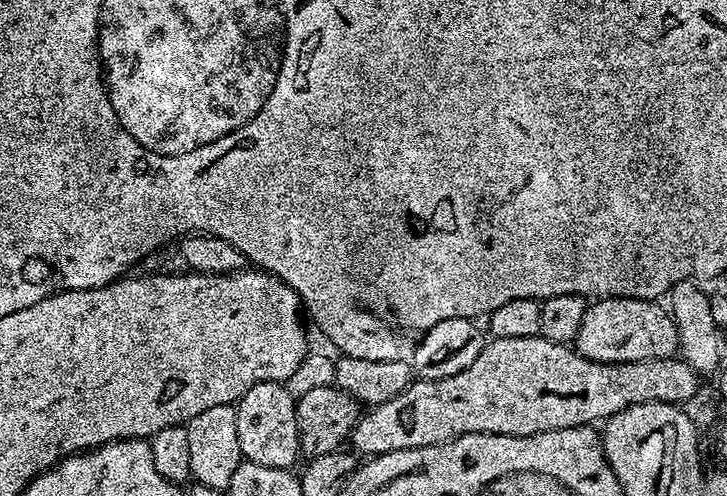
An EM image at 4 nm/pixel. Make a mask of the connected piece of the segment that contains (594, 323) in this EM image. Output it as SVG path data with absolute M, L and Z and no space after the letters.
M613 296L600 298L589 303L584 309L574 339L574 351L578 356L584 356L599 364L625 364L639 360L657 360L672 356L676 349L676 334L671 320L659 303L638 296Z

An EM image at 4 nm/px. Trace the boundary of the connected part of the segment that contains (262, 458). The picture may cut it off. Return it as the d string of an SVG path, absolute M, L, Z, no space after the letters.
M271 380L247 388L235 405L234 434L238 438L238 450L247 463L271 468L293 467L298 457L296 439L296 407L287 387Z

